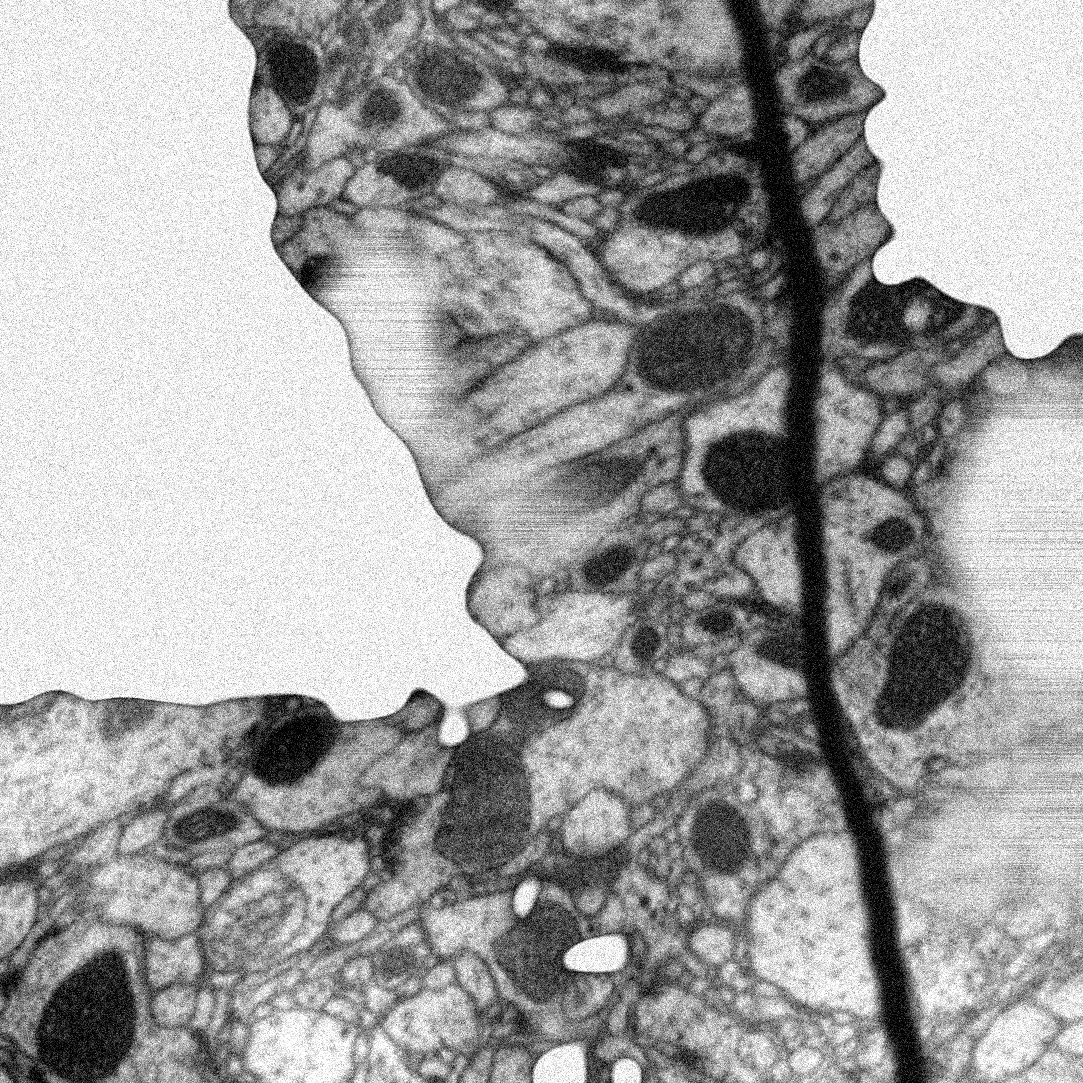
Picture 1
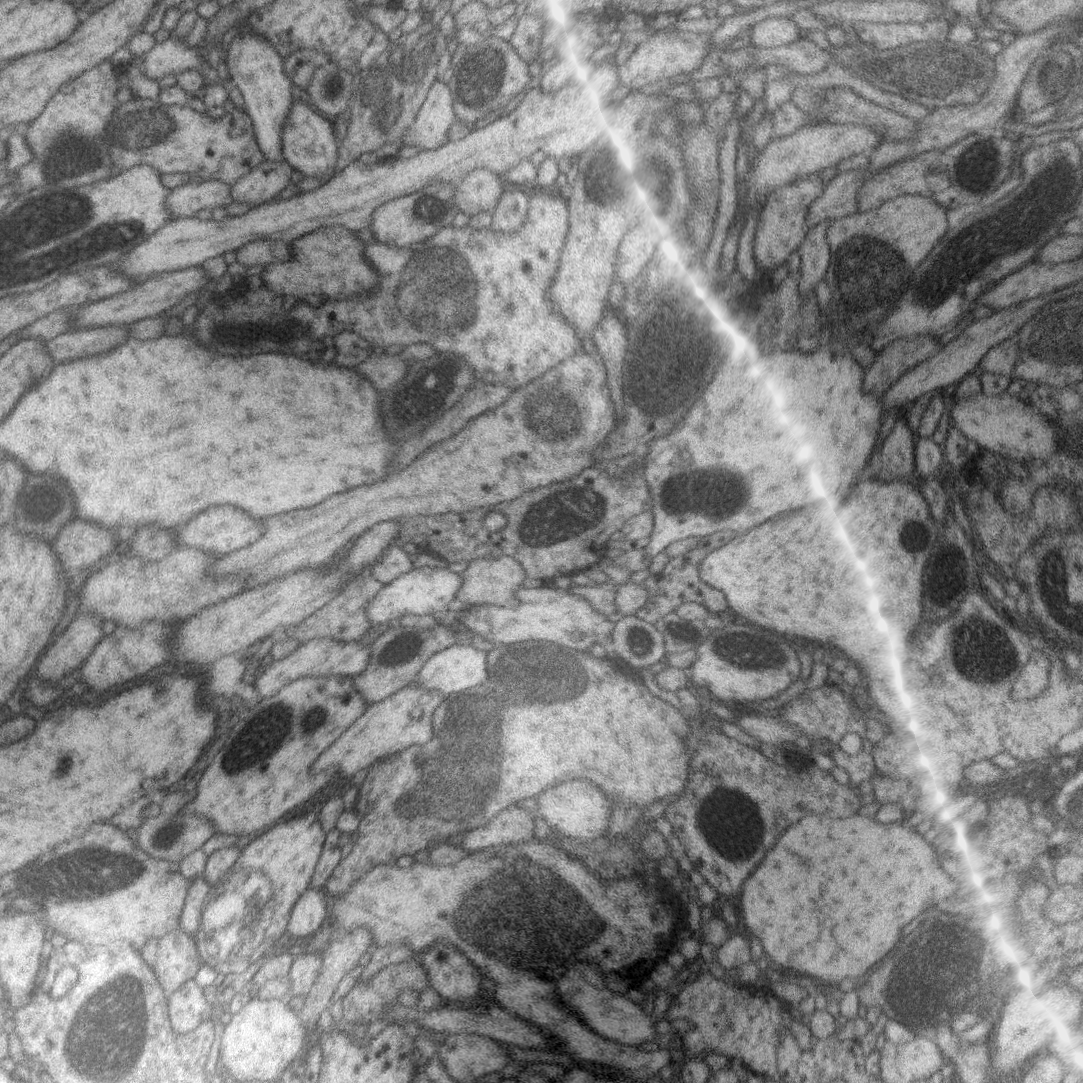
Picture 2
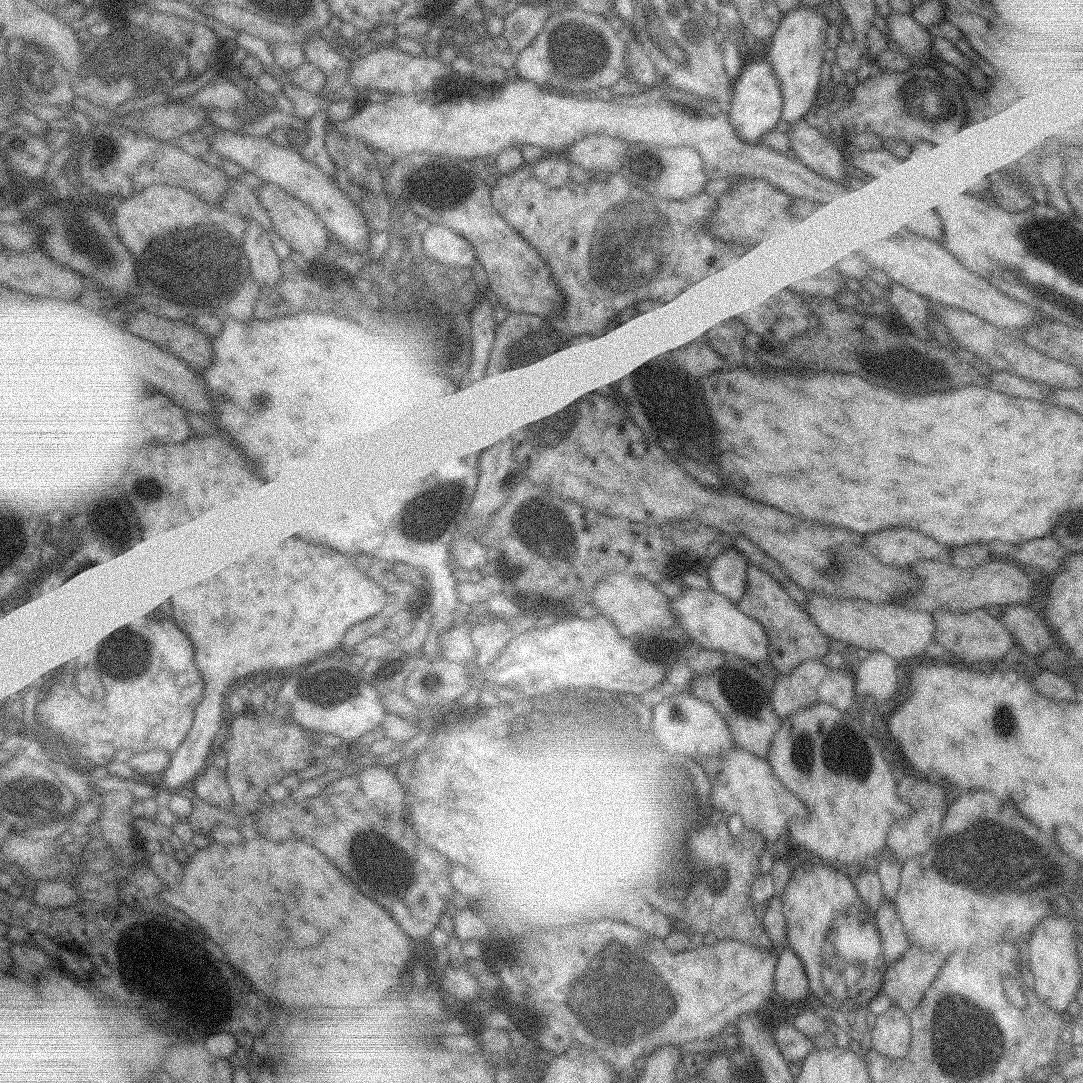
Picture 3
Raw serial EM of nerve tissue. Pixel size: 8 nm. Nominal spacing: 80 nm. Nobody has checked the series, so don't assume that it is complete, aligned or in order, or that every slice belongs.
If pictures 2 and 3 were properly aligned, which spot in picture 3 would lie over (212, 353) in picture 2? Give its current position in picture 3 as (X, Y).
(907, 388)

